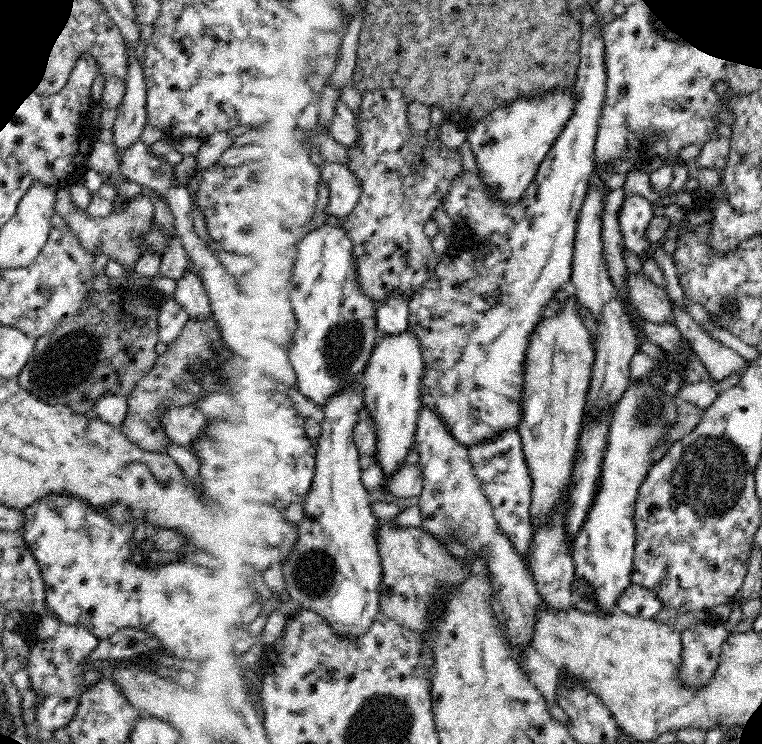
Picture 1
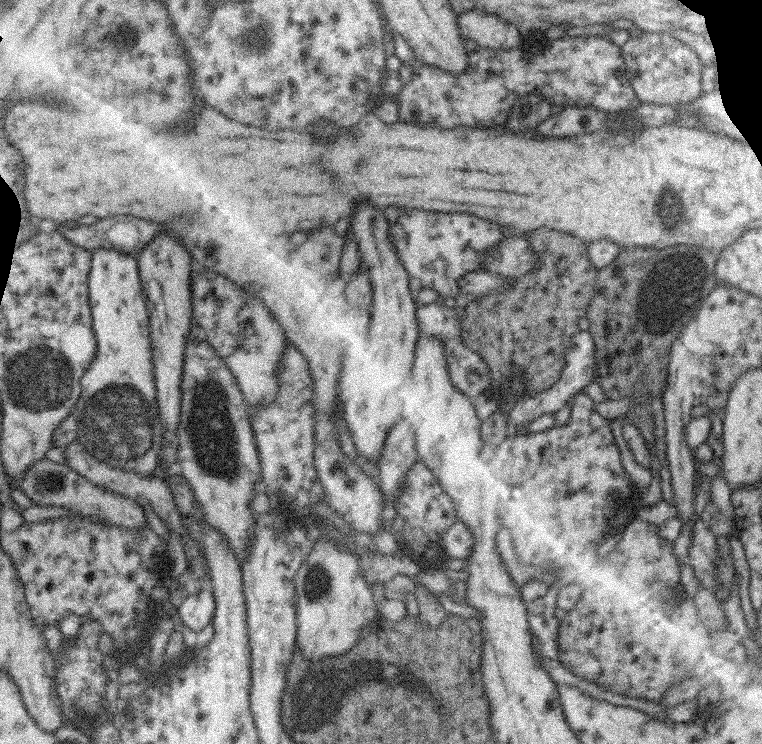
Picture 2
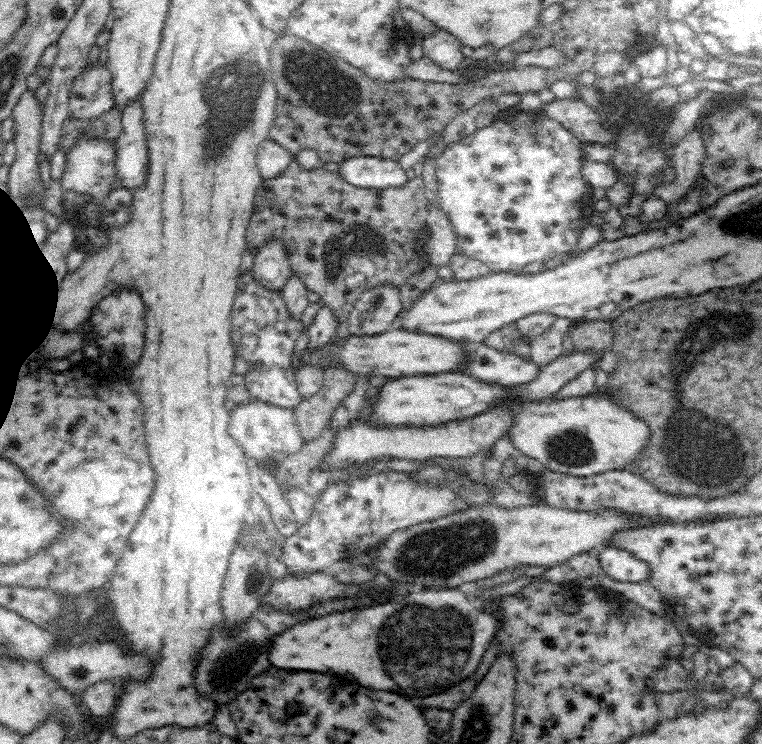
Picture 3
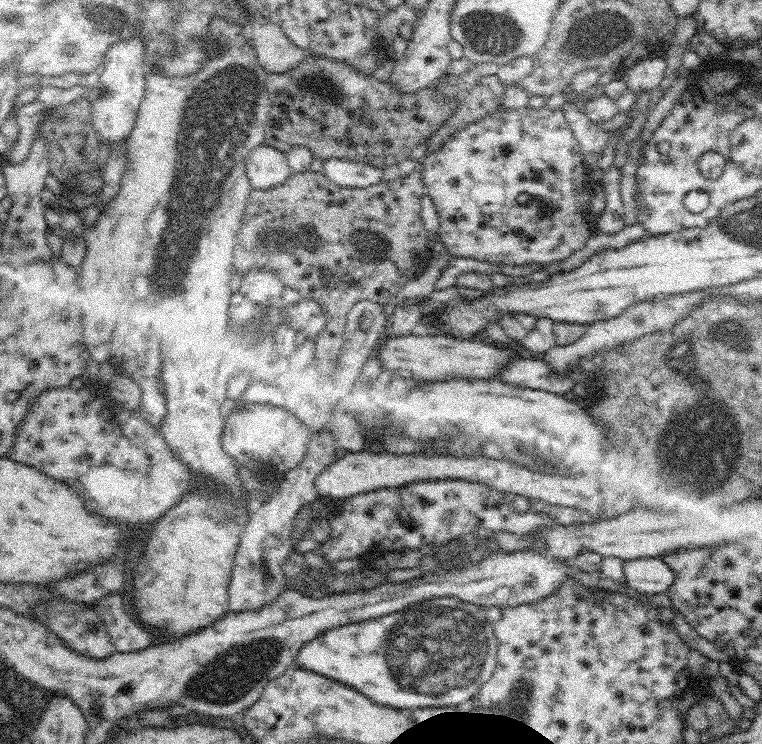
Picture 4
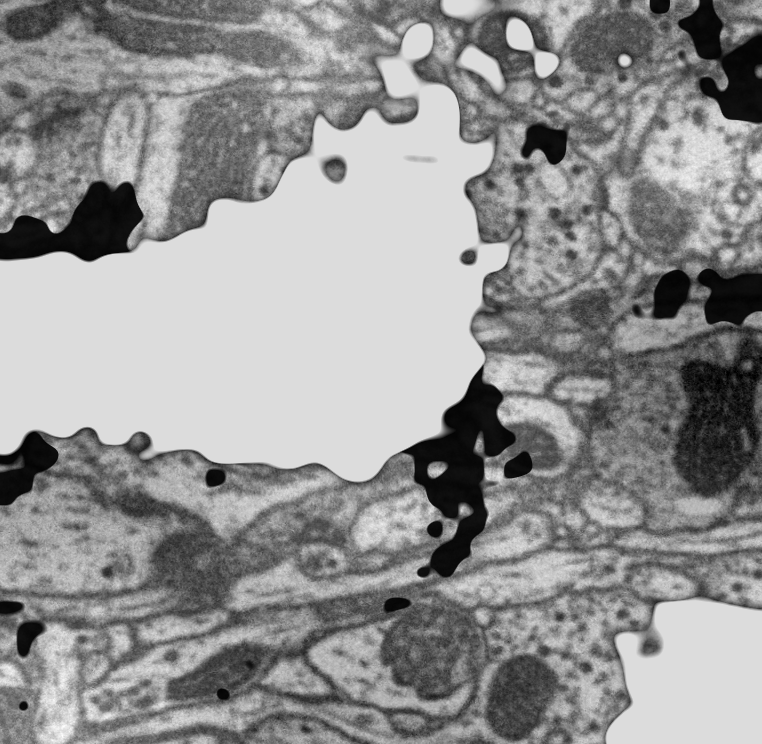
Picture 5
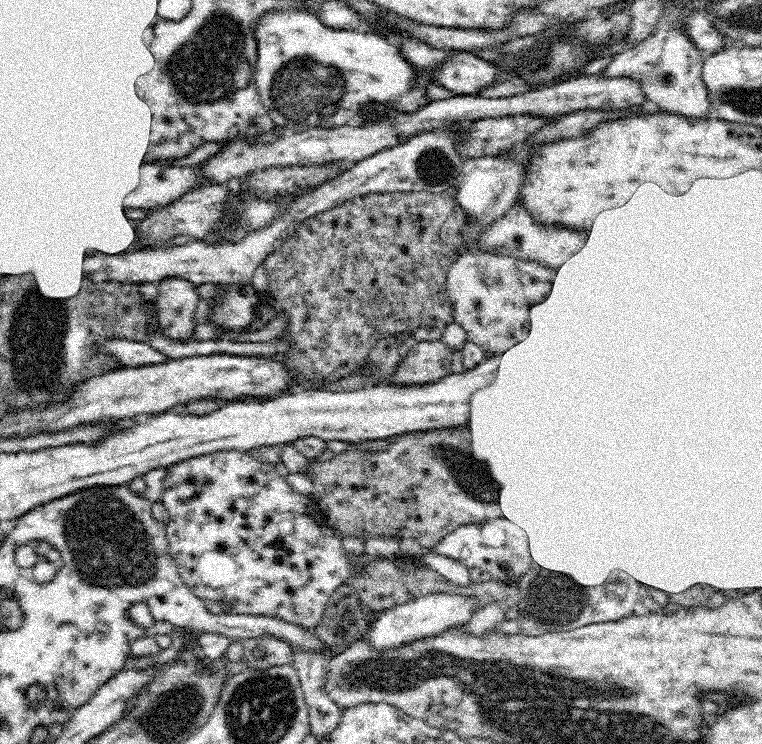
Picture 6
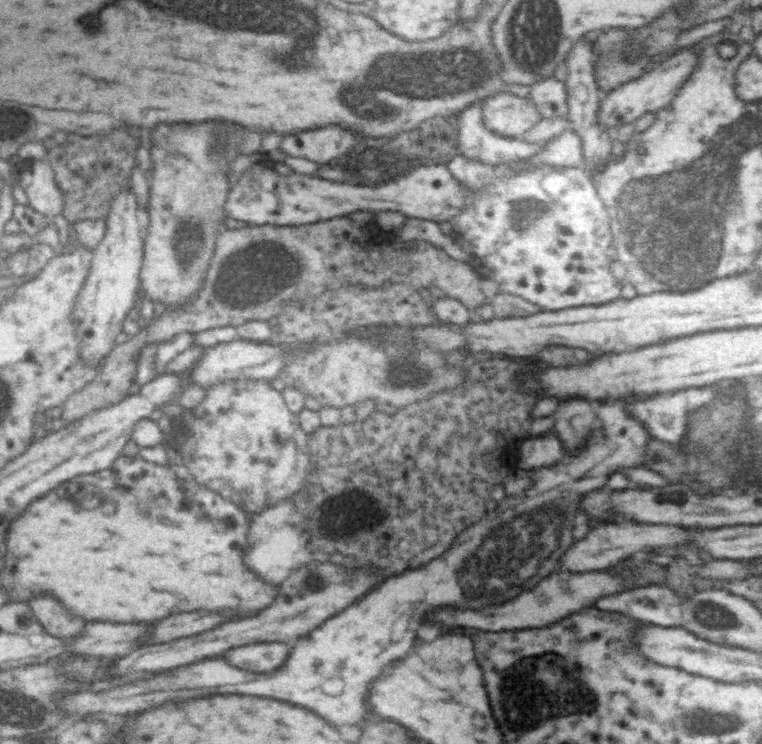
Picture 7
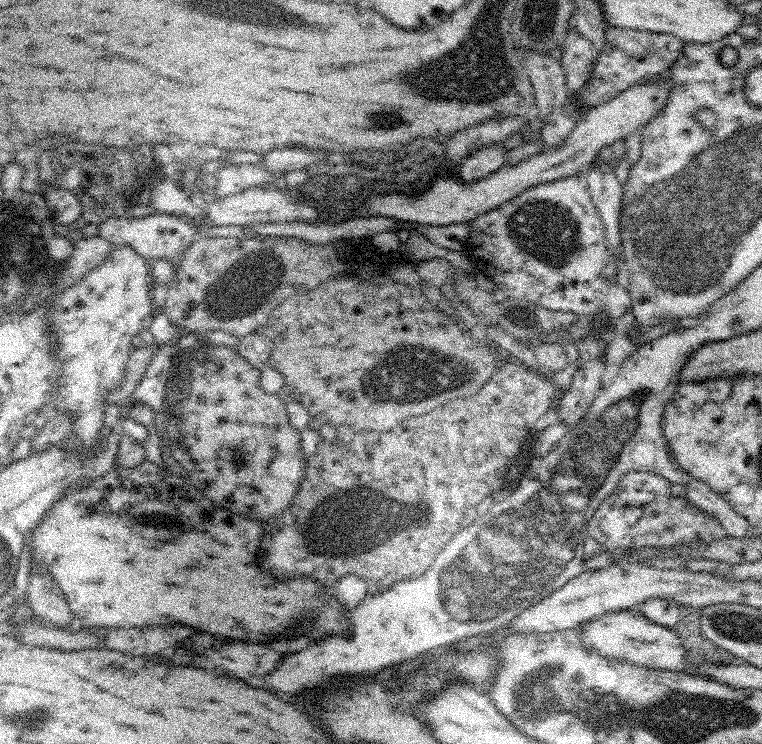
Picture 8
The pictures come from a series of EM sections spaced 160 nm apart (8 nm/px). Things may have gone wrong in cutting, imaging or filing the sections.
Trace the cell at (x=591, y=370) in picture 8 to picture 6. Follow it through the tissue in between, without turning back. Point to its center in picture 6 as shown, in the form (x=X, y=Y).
(x=177, y=299)

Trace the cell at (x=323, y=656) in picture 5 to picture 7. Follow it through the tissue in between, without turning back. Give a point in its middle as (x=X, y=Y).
(x=439, y=692)

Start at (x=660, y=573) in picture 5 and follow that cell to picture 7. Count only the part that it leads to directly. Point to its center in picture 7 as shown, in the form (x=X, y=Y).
(x=719, y=616)

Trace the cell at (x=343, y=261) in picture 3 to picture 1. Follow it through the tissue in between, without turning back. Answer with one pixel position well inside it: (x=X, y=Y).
(x=180, y=376)

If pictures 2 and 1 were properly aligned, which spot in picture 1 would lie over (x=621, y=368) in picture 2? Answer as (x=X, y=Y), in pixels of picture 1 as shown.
(x=146, y=298)

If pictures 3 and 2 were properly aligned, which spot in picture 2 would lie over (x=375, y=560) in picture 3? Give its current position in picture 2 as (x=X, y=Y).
(x=200, y=375)

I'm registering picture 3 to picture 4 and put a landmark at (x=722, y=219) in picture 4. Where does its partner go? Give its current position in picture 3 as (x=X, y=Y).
(x=730, y=222)

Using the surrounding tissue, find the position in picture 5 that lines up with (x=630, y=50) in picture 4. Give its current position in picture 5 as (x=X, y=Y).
(x=638, y=53)

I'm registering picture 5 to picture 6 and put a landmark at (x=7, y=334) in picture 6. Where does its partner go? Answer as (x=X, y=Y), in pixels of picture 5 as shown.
(x=751, y=437)

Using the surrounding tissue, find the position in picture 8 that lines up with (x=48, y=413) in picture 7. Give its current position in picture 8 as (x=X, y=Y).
(x=48, y=413)

